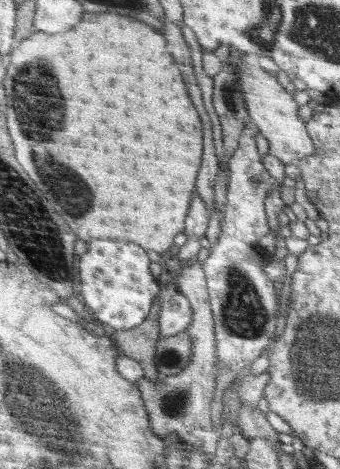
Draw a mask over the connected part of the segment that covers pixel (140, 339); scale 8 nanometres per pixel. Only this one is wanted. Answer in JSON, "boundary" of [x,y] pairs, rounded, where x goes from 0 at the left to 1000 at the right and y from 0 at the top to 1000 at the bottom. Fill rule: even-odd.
{"boundary":[[[471,638],[456,646],[432,678],[409,695],[374,704],[344,704],[332,723],[385,765],[403,768],[424,789],[424,800],[447,814],[465,814],[476,802],[459,789],[453,772],[456,740],[474,725],[468,708]]]}

